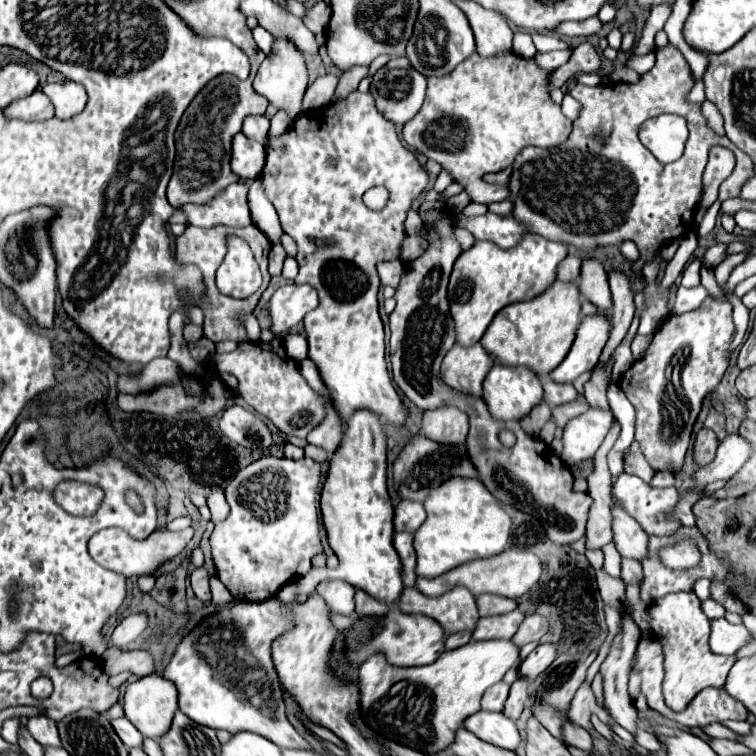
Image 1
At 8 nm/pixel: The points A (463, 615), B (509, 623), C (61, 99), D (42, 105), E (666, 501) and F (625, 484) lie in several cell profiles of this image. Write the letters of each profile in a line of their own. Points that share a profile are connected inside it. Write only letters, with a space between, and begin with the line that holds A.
A
B
C
D
E F

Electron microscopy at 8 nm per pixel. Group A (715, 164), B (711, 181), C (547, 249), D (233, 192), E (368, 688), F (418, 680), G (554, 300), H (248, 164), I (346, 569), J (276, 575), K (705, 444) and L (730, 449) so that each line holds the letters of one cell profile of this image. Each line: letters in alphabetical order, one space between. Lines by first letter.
A B
C
D
E F
G
H
I
J
K
L

